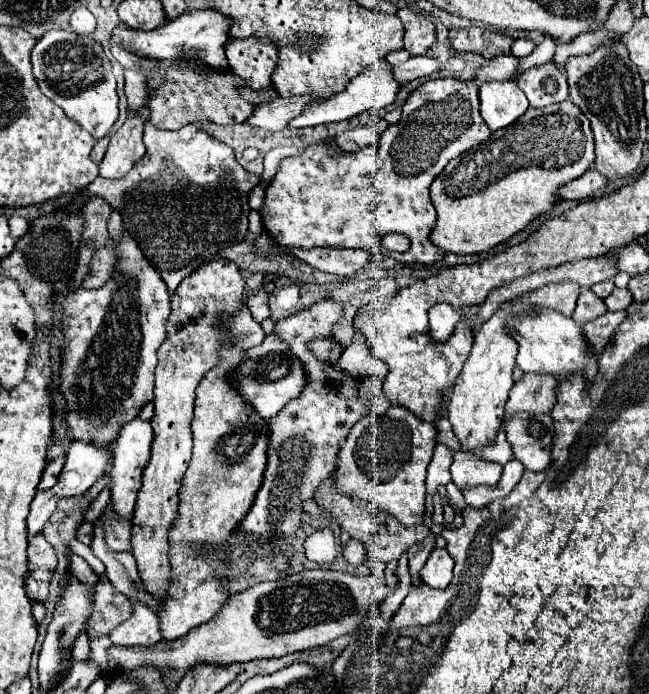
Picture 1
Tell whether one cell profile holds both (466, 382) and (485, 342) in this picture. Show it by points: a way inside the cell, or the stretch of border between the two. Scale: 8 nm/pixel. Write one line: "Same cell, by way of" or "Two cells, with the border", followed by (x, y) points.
Same cell, by way of (475, 359)

